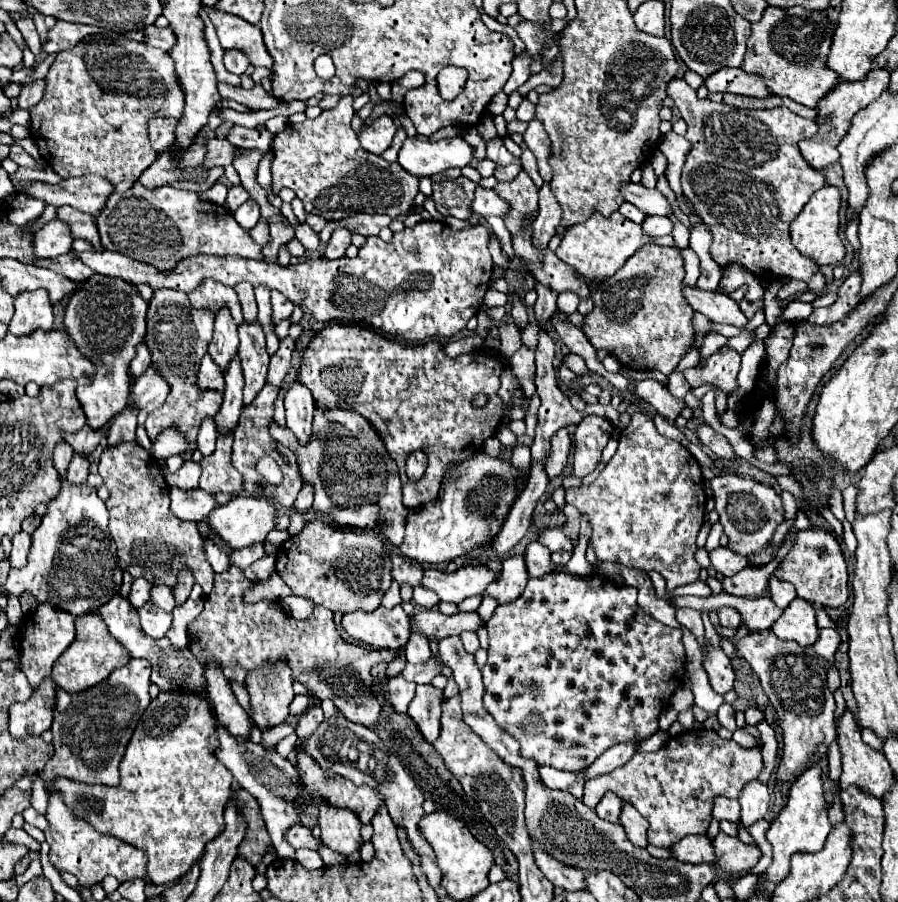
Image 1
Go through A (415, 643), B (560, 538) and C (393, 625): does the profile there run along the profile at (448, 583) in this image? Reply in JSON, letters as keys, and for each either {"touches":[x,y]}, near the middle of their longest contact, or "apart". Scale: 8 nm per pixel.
{"A":"apart","B":"apart","C":"apart"}

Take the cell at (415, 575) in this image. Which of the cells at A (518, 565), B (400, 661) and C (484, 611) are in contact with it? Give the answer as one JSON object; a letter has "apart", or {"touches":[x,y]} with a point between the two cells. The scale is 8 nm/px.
{"A":"apart","B":"apart","C":"apart"}

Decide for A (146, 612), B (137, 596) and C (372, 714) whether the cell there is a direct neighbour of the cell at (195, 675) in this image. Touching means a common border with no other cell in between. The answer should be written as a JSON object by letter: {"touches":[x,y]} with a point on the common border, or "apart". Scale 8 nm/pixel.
{"A":{"touches":[142,628]},"B":{"touches":[130,604]},"C":{"touches":[193,655]}}

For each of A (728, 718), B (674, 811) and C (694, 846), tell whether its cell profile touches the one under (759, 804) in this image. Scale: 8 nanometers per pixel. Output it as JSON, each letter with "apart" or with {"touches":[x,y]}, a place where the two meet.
{"A":"apart","B":{"touches":[744,787]},"C":"apart"}

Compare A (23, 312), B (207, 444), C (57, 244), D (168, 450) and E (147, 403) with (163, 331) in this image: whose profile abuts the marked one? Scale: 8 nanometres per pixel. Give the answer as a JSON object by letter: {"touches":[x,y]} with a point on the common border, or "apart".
{"A":"apart","B":{"touches":[201,425]},"C":"apart","D":{"touches":[178,430]},"E":{"touches":[167,382]}}

